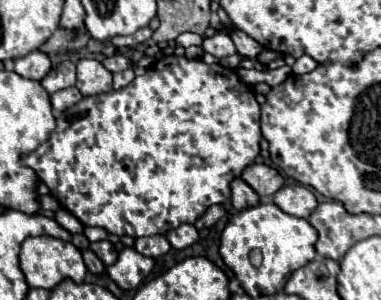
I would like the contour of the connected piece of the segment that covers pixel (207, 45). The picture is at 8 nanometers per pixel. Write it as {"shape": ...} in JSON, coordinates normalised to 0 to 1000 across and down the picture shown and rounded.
{"shape":[[[564,107],[559,120],[533,120],[533,147],[528,153],[533,153],[538,173],[559,180],[575,200],[622,173],[612,133],[596,113],[585,113],[585,107]]]}

